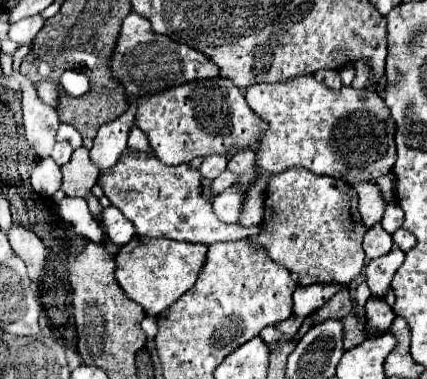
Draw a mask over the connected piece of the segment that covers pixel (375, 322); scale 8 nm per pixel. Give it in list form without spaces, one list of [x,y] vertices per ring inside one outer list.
[[[369,297],[367,305],[365,305],[365,311],[367,311],[367,325],[373,331],[371,339],[387,333],[389,323],[393,323],[393,319],[395,319],[395,313],[385,303],[385,299],[383,297]]]

